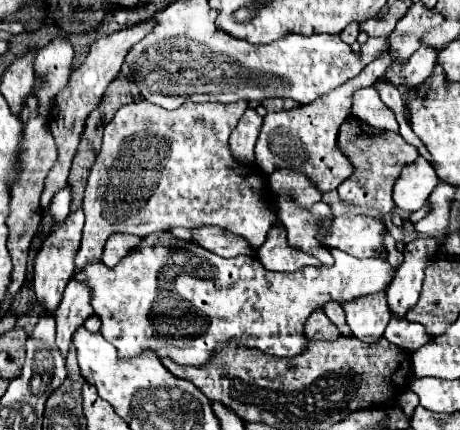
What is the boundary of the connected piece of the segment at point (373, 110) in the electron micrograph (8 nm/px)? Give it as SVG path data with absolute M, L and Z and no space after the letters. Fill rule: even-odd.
M366 87L362 91L354 93L354 105L352 105L352 115L362 119L364 123L380 129L380 127L390 127L396 129L396 117L394 113L380 101L378 93L374 91L374 87Z

